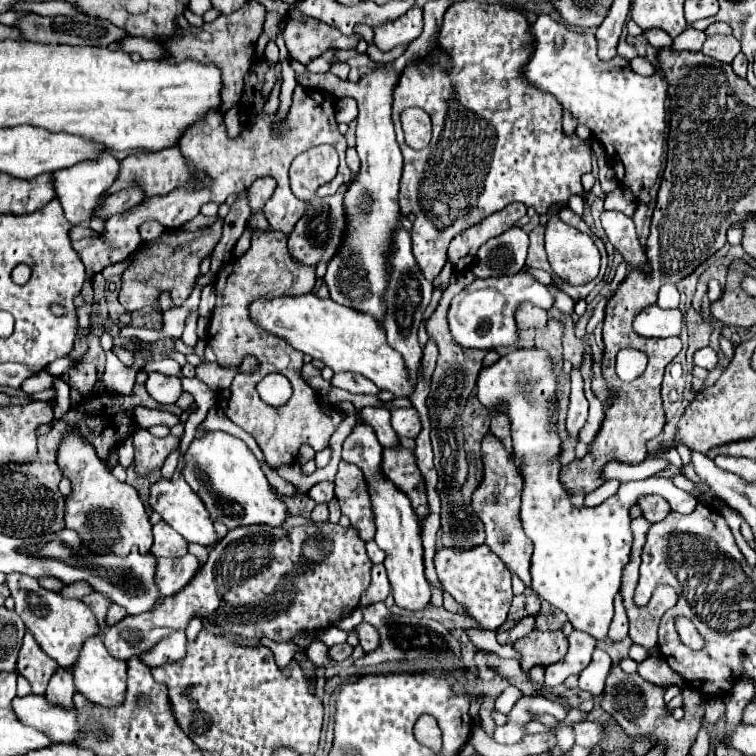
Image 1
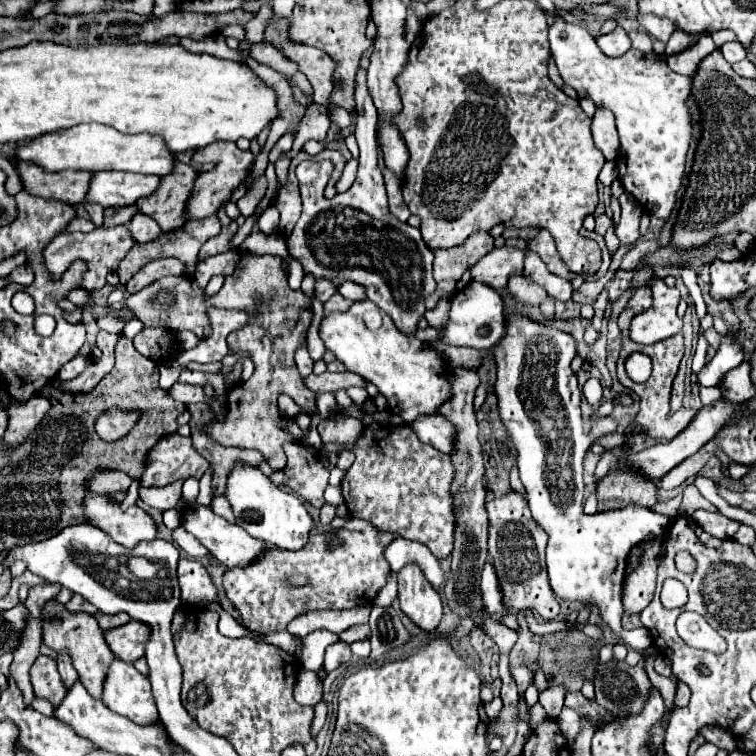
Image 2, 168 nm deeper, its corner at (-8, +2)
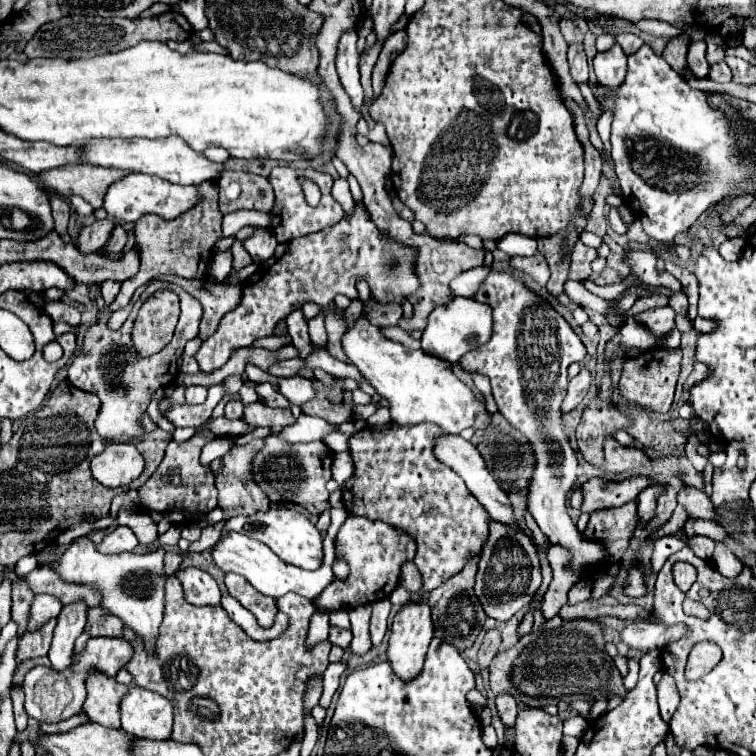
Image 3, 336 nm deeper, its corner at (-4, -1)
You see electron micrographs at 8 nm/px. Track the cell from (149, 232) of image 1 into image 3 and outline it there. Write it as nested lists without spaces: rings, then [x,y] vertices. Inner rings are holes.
[[[115,226],[109,244],[105,244],[105,250],[107,252],[121,252],[125,248],[125,244],[127,244],[127,230],[123,226]]]

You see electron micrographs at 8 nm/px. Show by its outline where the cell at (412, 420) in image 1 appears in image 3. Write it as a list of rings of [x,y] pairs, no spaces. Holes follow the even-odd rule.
[[[441,434],[433,440],[433,454],[437,456],[439,462],[443,462],[451,470],[455,470],[465,480],[469,492],[479,500],[479,504],[489,512],[489,516],[493,520],[517,526],[517,522],[511,514],[511,504],[507,500],[507,494],[501,490],[501,486],[497,486],[497,482],[493,480],[493,476],[489,474],[489,470],[485,466],[485,460],[481,458],[481,452],[469,440],[463,440],[459,434]]]

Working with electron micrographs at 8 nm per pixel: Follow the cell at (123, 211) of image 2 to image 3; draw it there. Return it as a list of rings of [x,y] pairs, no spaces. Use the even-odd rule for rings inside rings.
[[[111,218],[95,220],[91,226],[85,226],[79,234],[79,250],[85,254],[97,252],[109,242],[113,228],[115,228],[115,222]]]

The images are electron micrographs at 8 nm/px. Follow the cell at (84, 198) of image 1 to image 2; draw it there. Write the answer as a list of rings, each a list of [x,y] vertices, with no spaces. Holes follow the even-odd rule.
[[[99,171],[91,179],[89,201],[103,207],[127,207],[157,191],[161,177],[127,171]]]

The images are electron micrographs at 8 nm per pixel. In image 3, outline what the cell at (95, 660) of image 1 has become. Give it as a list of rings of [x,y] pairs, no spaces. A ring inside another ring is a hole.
[[[129,686],[125,698],[121,698],[121,728],[137,738],[151,738],[151,740],[167,740],[171,738],[171,724],[173,724],[173,706],[167,698],[151,690],[141,690],[141,686]]]

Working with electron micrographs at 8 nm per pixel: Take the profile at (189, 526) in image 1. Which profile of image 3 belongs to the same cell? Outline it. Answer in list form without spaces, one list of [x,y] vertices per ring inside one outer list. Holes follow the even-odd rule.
[[[331,508],[330,514],[331,524],[323,541],[323,563],[321,564],[321,568],[317,568],[313,572],[311,570],[301,570],[297,566],[289,566],[279,556],[275,556],[269,546],[265,546],[265,544],[261,544],[261,542],[257,542],[257,540],[253,540],[253,538],[249,538],[245,534],[237,534],[237,532],[227,532],[225,536],[221,536],[217,540],[217,544],[213,546],[213,552],[211,552],[213,562],[223,572],[235,572],[235,574],[245,576],[251,582],[251,586],[255,586],[261,594],[267,594],[267,596],[273,596],[273,598],[281,598],[287,592],[295,592],[295,594],[301,594],[301,596],[313,600],[335,578],[332,570],[335,560],[334,540],[348,516],[344,508]]]

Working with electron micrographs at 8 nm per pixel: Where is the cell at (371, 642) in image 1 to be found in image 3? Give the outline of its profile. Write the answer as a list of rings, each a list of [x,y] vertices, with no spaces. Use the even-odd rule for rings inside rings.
[[[331,626],[329,630],[329,642],[335,644],[335,646],[341,646],[341,648],[347,648],[353,640],[353,632],[351,630],[339,630],[337,626]]]

